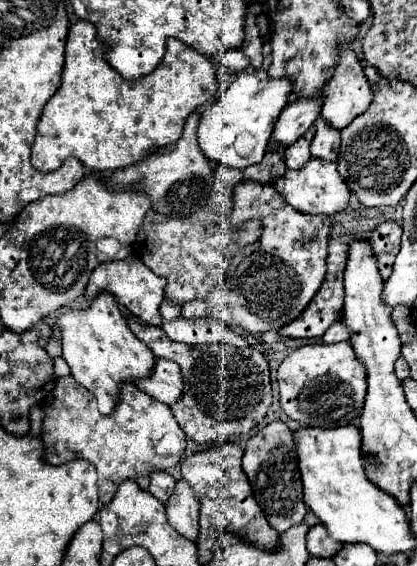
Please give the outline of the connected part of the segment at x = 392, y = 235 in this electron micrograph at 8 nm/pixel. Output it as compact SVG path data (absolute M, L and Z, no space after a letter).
M383 222L379 224L371 236L367 238L369 246L373 248L373 256L377 260L379 266L379 274L385 280L391 274L391 266L393 260L399 252L399 244L401 244L401 226L397 222Z

